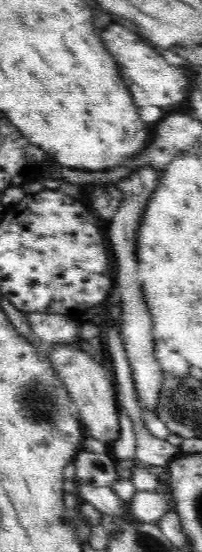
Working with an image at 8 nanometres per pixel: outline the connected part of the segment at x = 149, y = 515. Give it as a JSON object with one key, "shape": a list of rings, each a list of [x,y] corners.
{"shape":[[[136,491],[131,498],[130,512],[143,523],[156,524],[172,509],[170,496],[156,491]]]}

